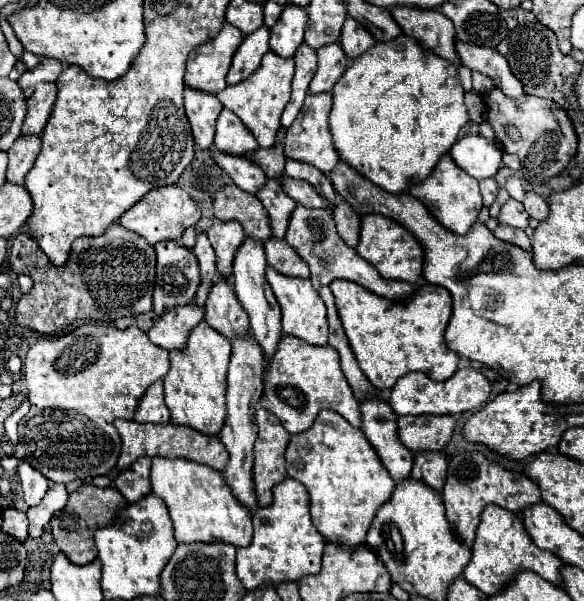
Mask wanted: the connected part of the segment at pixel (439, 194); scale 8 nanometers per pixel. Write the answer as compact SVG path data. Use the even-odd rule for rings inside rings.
M445 155L433 175L429 179L425 179L421 185L411 187L409 191L413 197L417 197L421 203L425 203L427 211L449 231L457 233L457 235L465 235L469 233L469 229L473 227L473 223L477 221L477 215L481 211L481 193L479 193L479 183L477 179L469 177L463 169L457 167L457 163L453 163L451 155Z

